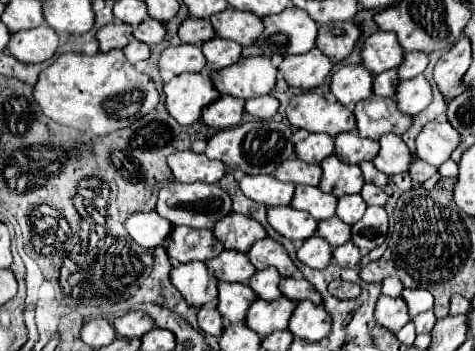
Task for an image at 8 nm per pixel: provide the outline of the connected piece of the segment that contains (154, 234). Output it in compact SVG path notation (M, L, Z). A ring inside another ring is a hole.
M154 211L134 213L126 219L126 231L138 245L146 249L160 247L162 241L170 235L170 229L172 229L170 221L166 221L164 217L158 217L158 213Z

